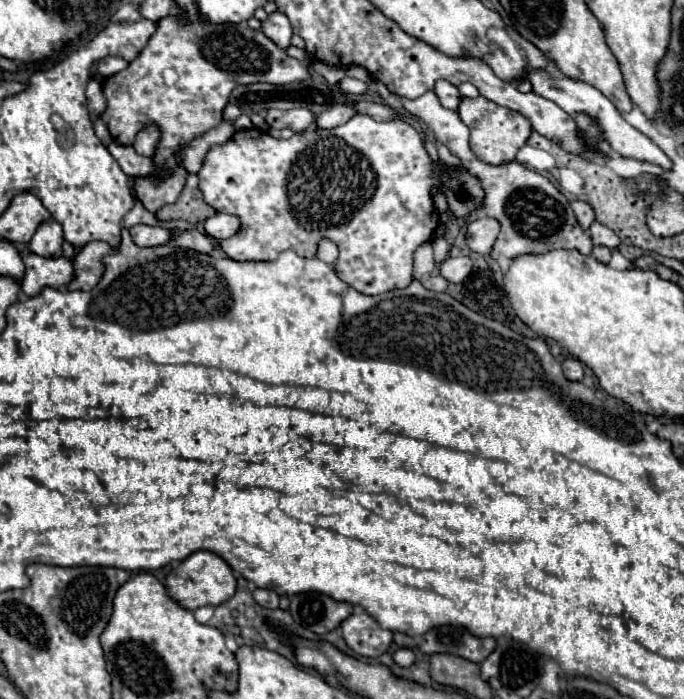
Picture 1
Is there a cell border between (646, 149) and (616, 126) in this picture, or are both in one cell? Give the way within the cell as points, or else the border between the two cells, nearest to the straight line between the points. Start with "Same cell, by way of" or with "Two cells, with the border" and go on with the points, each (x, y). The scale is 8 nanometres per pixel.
Same cell, by way of (629, 142)

